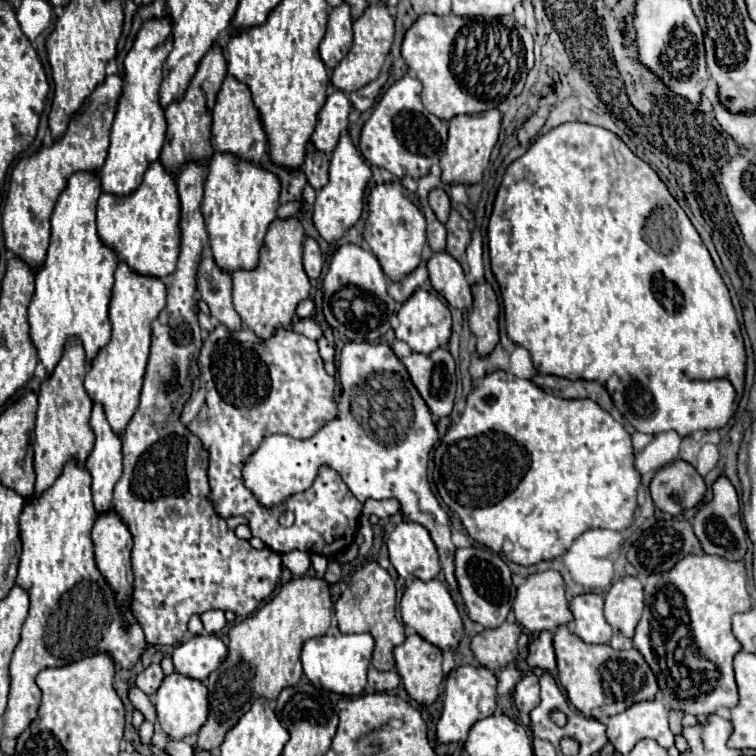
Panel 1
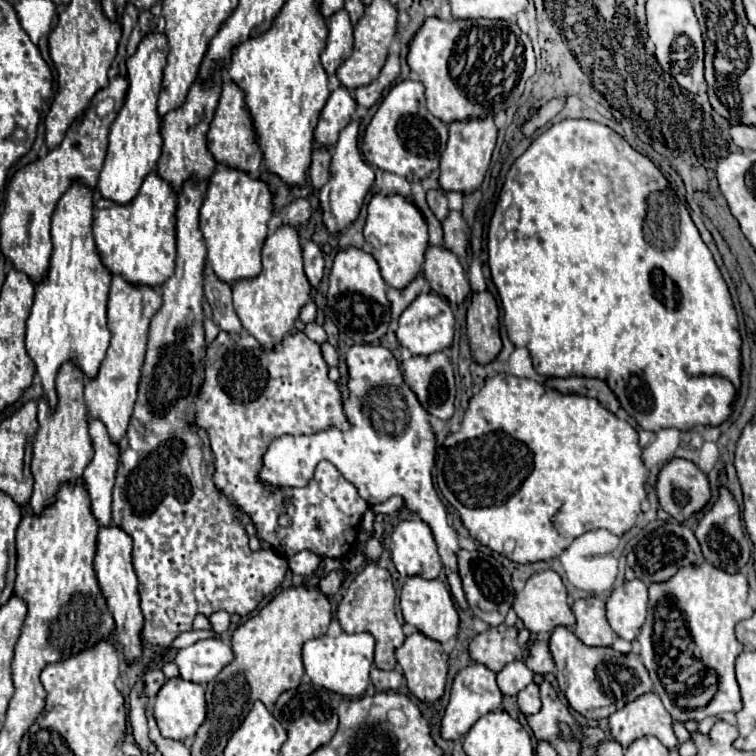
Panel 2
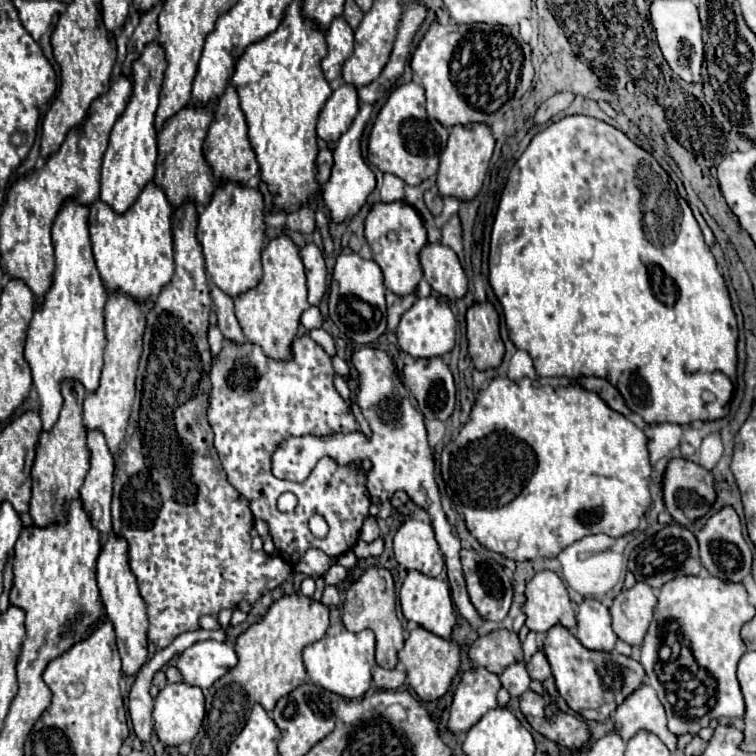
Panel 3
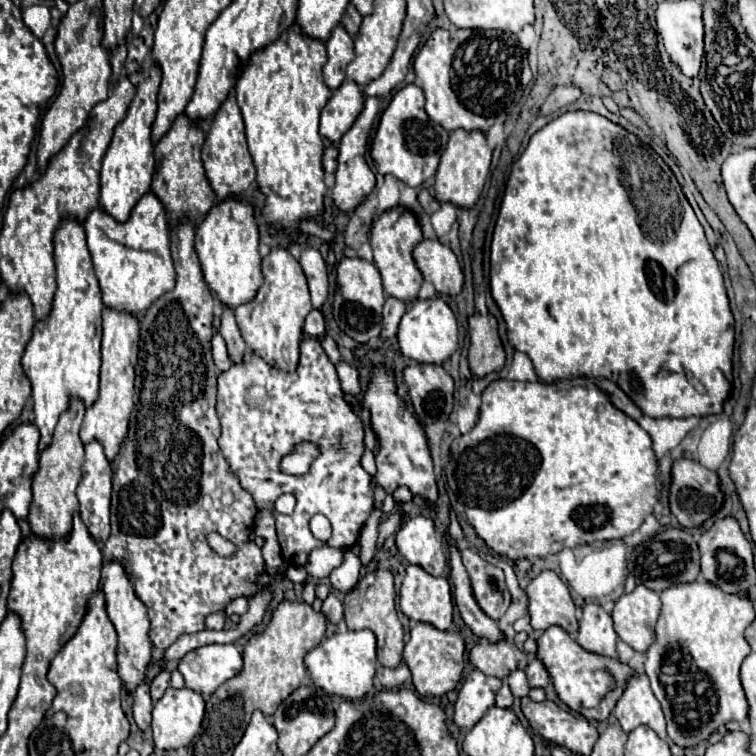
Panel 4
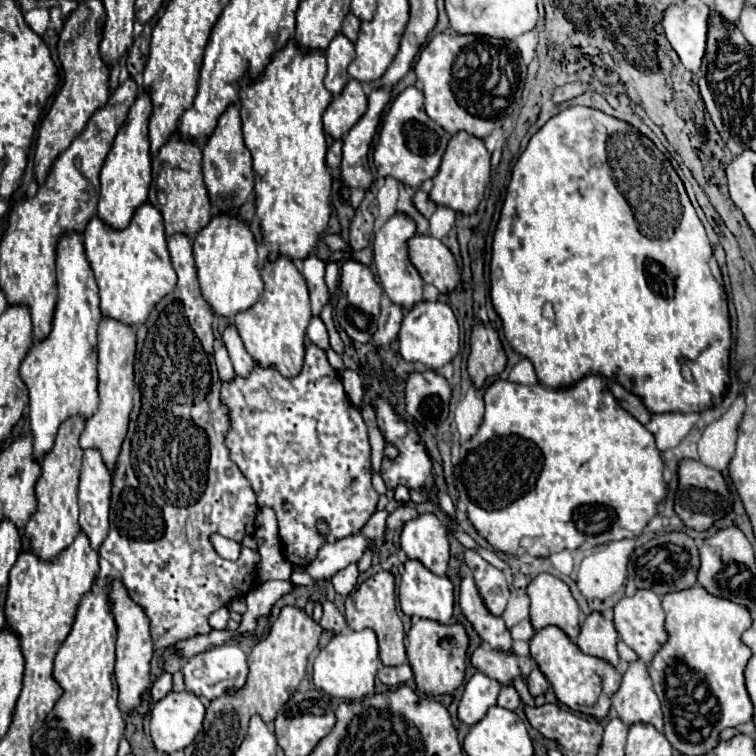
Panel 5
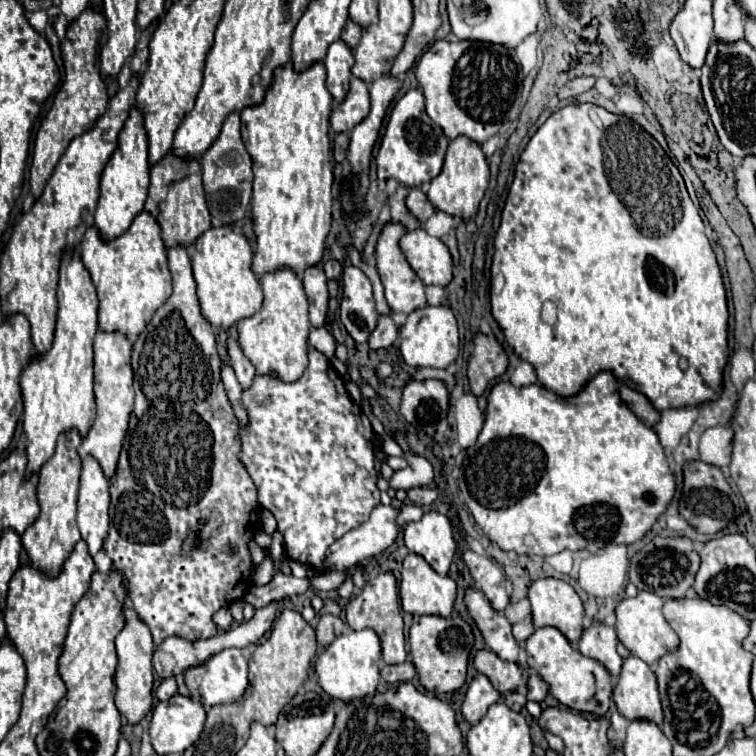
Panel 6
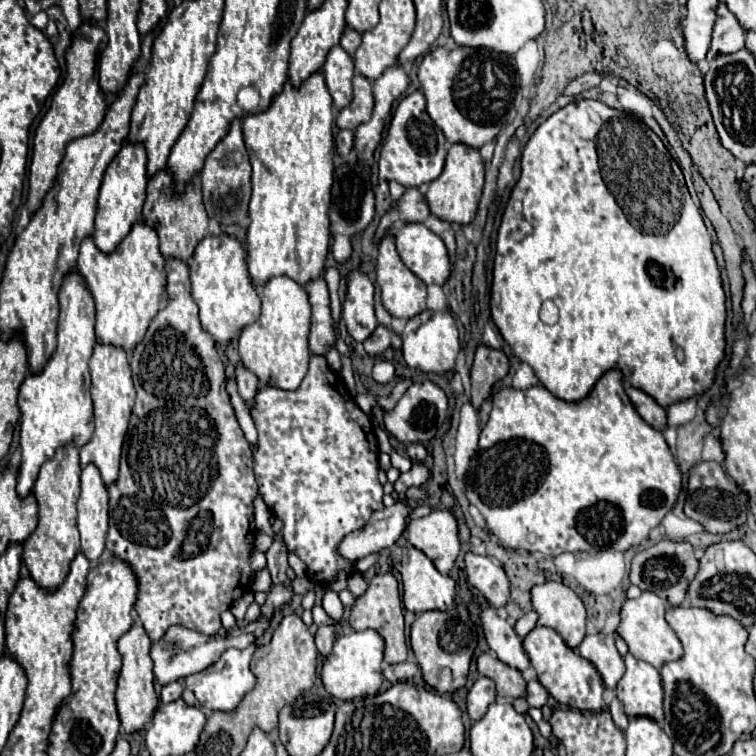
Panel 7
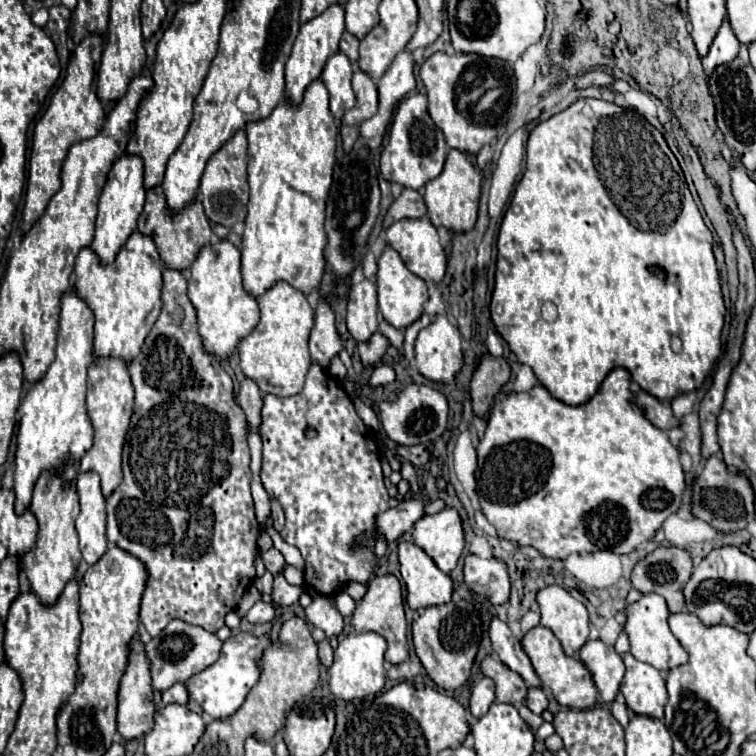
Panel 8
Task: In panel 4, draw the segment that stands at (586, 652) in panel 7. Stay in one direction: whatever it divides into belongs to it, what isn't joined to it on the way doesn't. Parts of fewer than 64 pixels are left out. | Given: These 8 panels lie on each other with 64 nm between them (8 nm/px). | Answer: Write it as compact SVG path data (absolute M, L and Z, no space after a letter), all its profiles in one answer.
M586 604L580 618L578 644L594 654L614 656L616 654L616 632L612 628L612 616L600 604Z

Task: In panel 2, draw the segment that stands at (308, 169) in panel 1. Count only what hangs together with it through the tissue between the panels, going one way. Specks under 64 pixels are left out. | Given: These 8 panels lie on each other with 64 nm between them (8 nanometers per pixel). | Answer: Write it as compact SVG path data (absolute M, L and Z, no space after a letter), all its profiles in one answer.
M316 148L312 152L312 162L306 172L314 190L320 190L330 178L330 152L326 148Z

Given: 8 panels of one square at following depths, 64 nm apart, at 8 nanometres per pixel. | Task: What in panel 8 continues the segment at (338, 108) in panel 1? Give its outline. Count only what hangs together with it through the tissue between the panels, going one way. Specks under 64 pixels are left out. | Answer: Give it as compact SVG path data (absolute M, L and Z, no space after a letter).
M356 72L352 78L352 88L356 94L356 104L342 116L342 124L358 126L360 122L372 118L378 108L378 92L376 84L364 72Z

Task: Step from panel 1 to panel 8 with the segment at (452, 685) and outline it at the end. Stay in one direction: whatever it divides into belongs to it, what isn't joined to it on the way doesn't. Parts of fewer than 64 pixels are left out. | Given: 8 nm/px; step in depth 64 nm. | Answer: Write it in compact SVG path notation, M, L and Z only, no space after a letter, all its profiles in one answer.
M482 678L472 688L472 694L470 694L470 712L472 712L472 716L482 718L488 712L490 702L494 702L494 684L492 684L490 678Z

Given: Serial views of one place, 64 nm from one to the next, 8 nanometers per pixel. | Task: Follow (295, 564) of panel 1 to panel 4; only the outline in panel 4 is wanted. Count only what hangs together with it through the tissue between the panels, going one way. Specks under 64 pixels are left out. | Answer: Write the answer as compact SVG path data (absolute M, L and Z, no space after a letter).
M330 546L314 548L308 556L306 566L304 566L308 576L314 578L314 580L328 578L330 572L342 564L342 556L344 556L346 550L350 550L350 548L344 548L344 550L336 550L336 548L330 548Z

